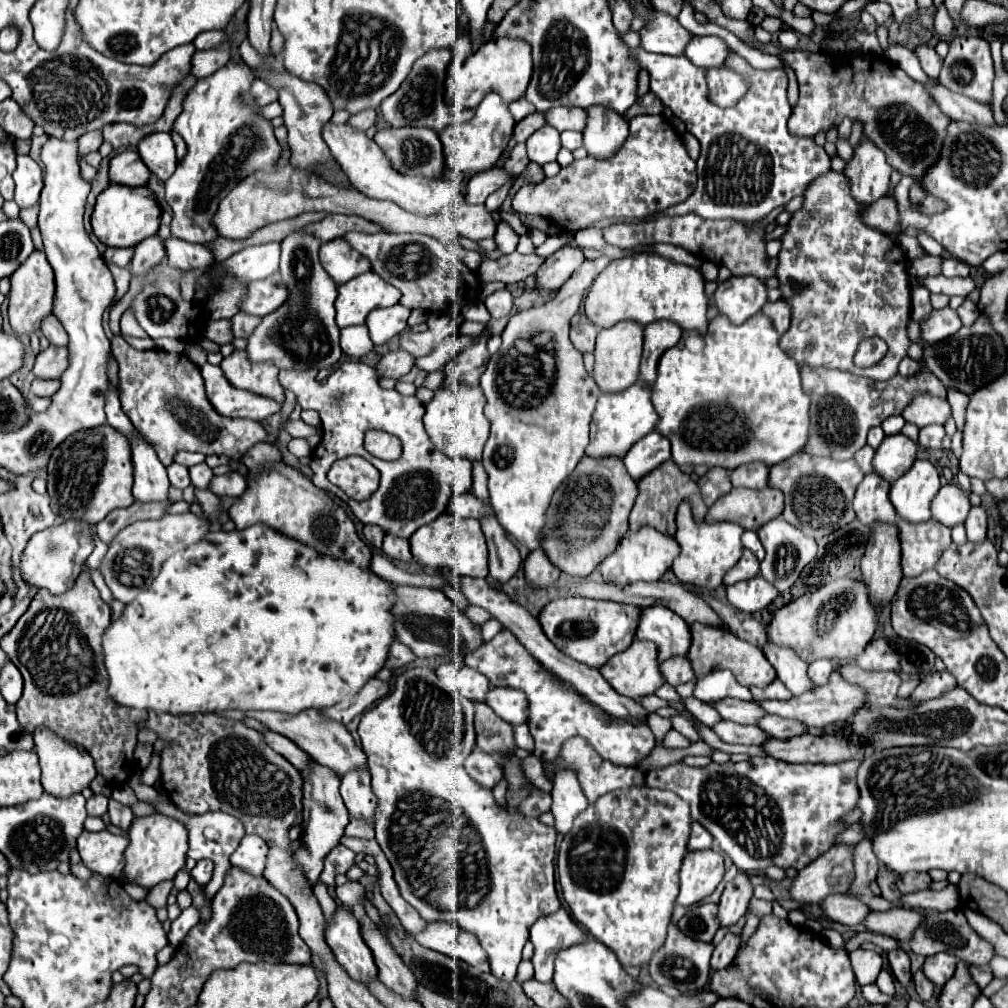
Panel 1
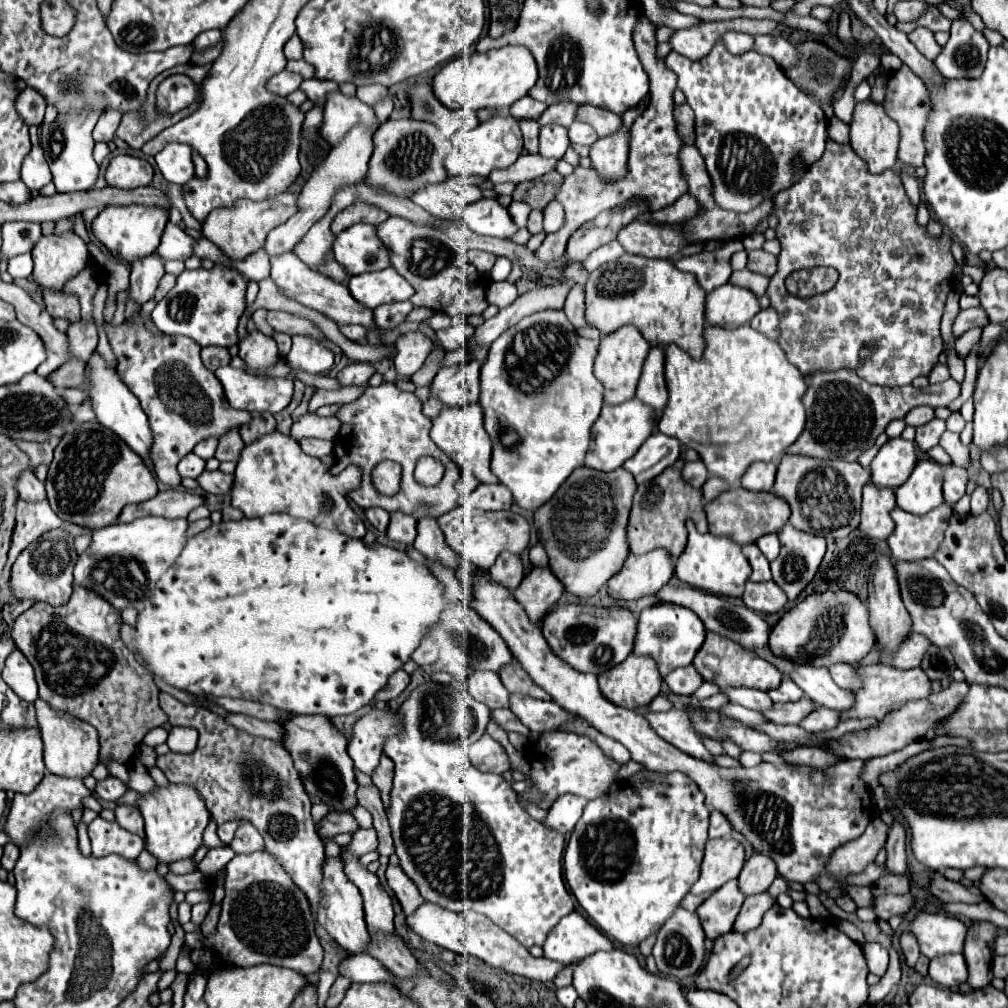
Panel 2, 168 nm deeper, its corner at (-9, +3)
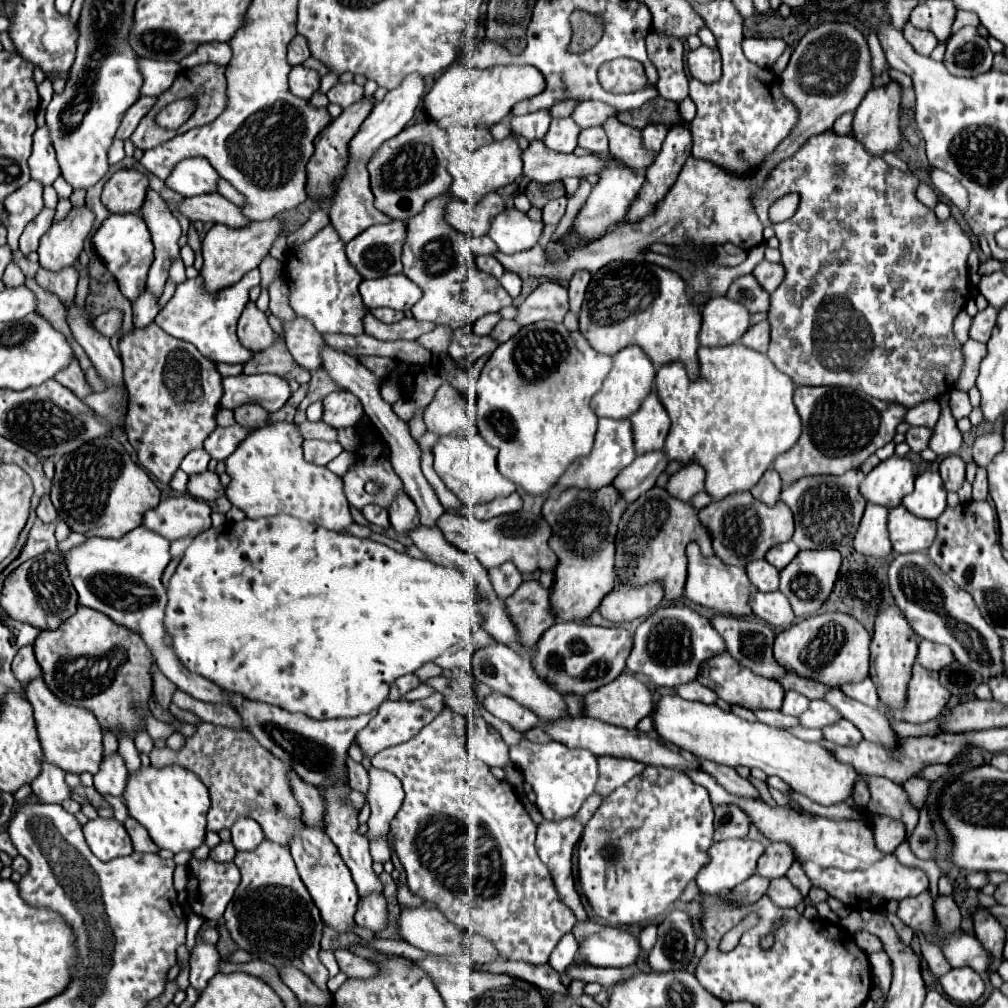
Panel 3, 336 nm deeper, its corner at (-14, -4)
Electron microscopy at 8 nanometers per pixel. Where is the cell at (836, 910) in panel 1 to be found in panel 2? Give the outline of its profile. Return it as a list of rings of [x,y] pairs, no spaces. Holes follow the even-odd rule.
[[[883,894],[879,898],[873,898],[873,910],[875,910],[877,918],[881,918],[881,920],[889,920],[895,914],[903,916],[911,906],[913,906],[913,896],[911,894],[905,894],[905,896]]]

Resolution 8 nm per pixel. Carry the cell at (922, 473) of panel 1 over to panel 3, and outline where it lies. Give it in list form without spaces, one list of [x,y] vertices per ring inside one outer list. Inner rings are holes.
[[[926,471],[916,477],[914,491],[902,499],[904,507],[922,519],[938,519],[946,509],[946,489],[942,477],[934,471]]]

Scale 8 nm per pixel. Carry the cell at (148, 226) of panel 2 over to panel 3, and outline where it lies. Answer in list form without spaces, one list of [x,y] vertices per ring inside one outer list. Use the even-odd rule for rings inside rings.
[[[110,215],[92,237],[94,251],[106,265],[106,269],[114,275],[120,285],[120,291],[130,301],[136,301],[138,295],[146,289],[146,275],[154,259],[154,245],[150,241],[150,231],[144,225],[140,215]]]

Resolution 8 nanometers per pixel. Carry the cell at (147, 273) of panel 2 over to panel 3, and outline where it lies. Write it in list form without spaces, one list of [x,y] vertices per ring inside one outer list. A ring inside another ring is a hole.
[[[144,291],[144,295],[140,295],[140,299],[132,303],[132,309],[134,309],[134,327],[148,327],[160,311],[156,297],[150,291]]]

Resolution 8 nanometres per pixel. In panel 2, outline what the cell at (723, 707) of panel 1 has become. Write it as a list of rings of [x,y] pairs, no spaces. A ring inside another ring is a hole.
[[[807,698],[799,700],[799,702],[787,702],[787,704],[773,704],[767,710],[761,710],[761,714],[775,722],[775,724],[799,724],[799,720],[803,716],[807,716],[807,712],[811,712],[815,708],[815,704]]]

